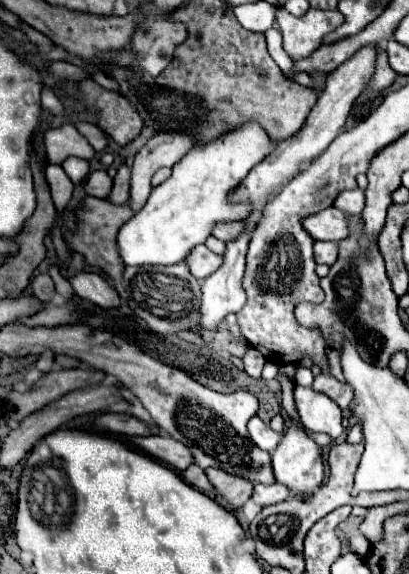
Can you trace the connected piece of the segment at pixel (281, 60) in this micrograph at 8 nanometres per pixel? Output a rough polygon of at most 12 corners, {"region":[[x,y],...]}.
{"region":[[278,29],[266,31],[270,57],[286,73],[292,69],[292,59],[282,49]]}

